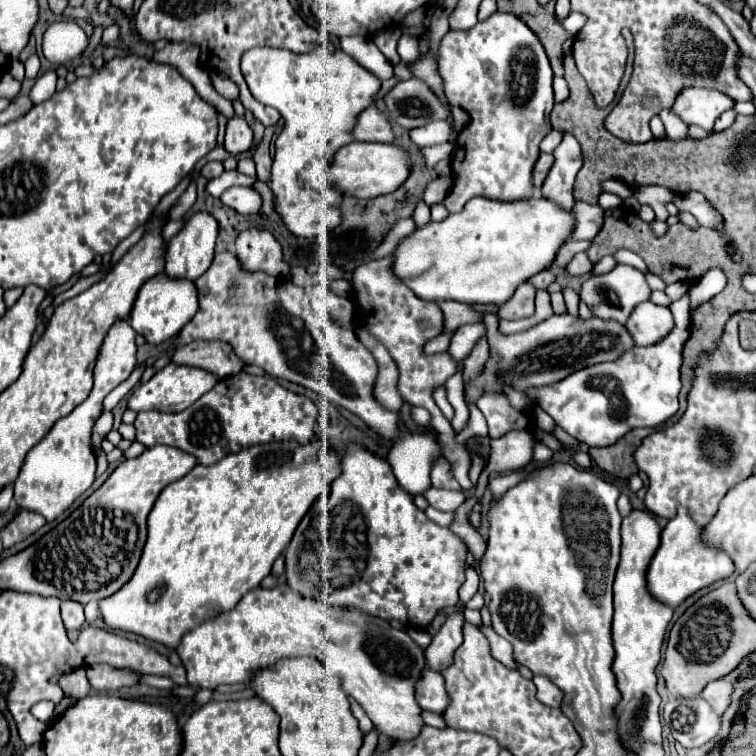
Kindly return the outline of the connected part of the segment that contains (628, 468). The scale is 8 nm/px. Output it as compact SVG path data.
M632 429L622 439L618 439L614 445L590 447L588 453L600 469L604 469L606 473L610 473L618 479L626 479L628 475L638 471L636 463L632 459L632 453L640 445L644 435L646 433L642 429Z

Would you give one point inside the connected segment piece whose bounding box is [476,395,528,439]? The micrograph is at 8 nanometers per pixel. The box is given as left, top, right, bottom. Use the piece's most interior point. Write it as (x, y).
(501, 418)

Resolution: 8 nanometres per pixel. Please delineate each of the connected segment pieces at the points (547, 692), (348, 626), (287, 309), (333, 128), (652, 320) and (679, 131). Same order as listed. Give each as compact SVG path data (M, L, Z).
M534 675L534 685L538 687L538 701L550 707L560 707L564 693L546 677L546 675Z
M278 585L272 589L256 587L242 597L242 603L234 607L228 617L218 617L198 625L194 631L182 637L178 647L182 663L188 673L188 683L214 689L220 683L242 683L248 679L252 669L268 667L282 657L312 655L322 661L336 677L342 679L342 689L348 697L354 697L366 715L372 719L374 727L392 739L412 739L422 727L420 705L414 699L414 683L424 669L424 649L420 649L404 631L398 631L398 641L394 639L394 629L388 621L372 615L372 639L370 639L370 615L356 607L330 607L324 601L302 597L288 585Z
M220 251L214 255L210 269L202 277L196 279L196 287L198 287L198 311L184 325L174 345L184 345L184 343L198 341L198 339L230 343L238 359L242 359L244 363L258 365L274 377L288 379L306 389L312 389L324 399L356 413L360 419L366 421L368 427L372 427L384 439L398 439L400 435L398 413L382 409L372 397L372 385L378 373L378 365L372 353L358 341L358 337L352 331L338 327L330 317L318 317L310 309L310 305L308 305L308 313L292 313L292 297L308 297L302 291L302 287L296 287L290 279L278 279L278 277L270 277L262 273L254 273L254 275L244 273L238 267L236 255L230 251Z
M318 45L310 53L292 53L286 49L250 49L242 57L242 73L264 105L272 105L284 117L284 129L276 139L276 155L268 187L276 195L276 211L286 227L298 237L312 237L312 231L332 231L340 223L342 195L332 187L310 191L298 187L298 171L310 161L310 157L332 159L338 147L350 139L350 127L358 117L358 111L366 109L380 89L380 79L364 69L344 51L328 51Z
M644 301L632 311L624 327L628 329L636 345L650 345L650 343L658 343L658 339L670 333L672 315L668 307L656 305L652 301Z
M666 107L658 113L658 117L662 119L664 123L664 129L666 129L666 135L672 137L672 139L680 139L680 137L686 137L688 135L688 129L686 129L686 123L672 111L672 107Z

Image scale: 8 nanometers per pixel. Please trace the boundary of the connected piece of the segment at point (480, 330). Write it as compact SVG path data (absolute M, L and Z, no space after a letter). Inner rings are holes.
M474 323L474 325L462 325L456 329L454 337L452 337L452 343L450 343L450 349L448 353L456 359L456 361L462 361L470 355L474 343L486 333L486 327L482 323Z

